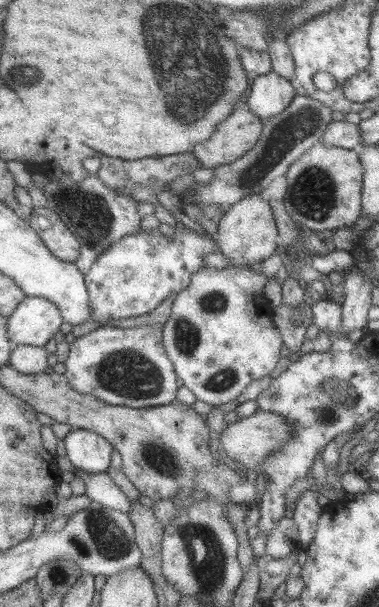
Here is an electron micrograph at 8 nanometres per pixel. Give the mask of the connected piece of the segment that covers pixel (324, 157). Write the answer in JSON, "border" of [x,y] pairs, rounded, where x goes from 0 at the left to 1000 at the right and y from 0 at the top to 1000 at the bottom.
{"border":[[[834,232],[755,278],[749,346],[794,374],[842,384],[918,376],[953,356],[955,285],[945,245]]]}

